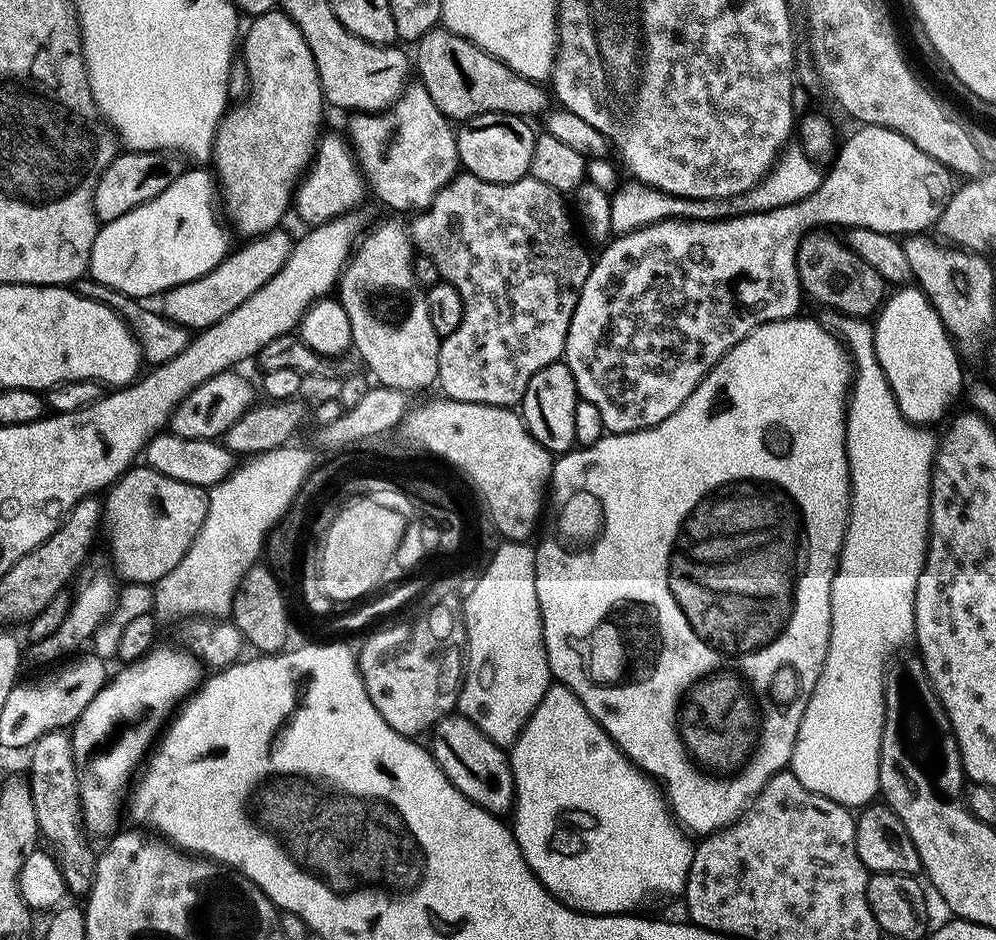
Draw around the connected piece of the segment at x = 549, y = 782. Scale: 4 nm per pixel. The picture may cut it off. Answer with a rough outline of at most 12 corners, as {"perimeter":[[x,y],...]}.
{"perimeter":[[559,682],[510,748],[516,841],[569,908],[679,897],[657,781]]}

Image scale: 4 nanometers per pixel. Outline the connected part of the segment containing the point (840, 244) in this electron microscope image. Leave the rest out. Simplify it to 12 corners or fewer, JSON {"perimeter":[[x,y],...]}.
{"perimeter":[[813,230],[794,257],[800,291],[825,309],[875,313],[885,280],[843,239]]}

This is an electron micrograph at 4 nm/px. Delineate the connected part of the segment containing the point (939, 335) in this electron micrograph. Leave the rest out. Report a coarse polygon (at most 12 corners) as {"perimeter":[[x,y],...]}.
{"perimeter":[[897,287],[872,342],[910,424],[964,384],[957,347],[919,287]]}

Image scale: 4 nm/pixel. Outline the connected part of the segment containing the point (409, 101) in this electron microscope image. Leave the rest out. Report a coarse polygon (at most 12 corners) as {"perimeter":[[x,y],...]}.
{"perimeter":[[422,83],[347,118],[371,195],[423,212],[461,171]]}

